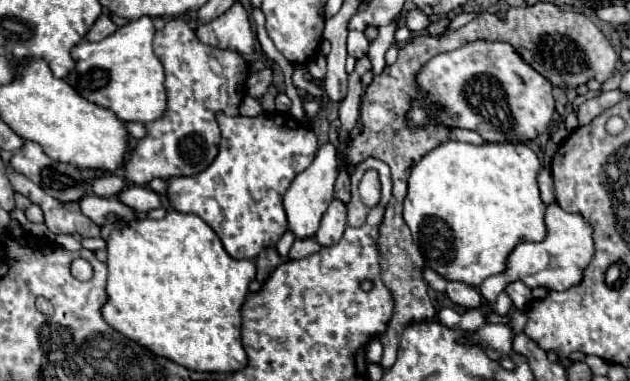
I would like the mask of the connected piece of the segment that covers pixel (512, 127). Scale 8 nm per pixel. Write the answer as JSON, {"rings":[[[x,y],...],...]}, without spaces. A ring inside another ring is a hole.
{"rings":[[[470,42],[464,44],[458,50],[444,52],[434,56],[420,72],[418,72],[418,84],[420,90],[426,92],[426,104],[438,102],[444,112],[438,116],[438,120],[450,128],[468,128],[478,132],[486,142],[528,142],[536,136],[544,134],[552,122],[554,114],[554,98],[552,98],[552,86],[542,78],[536,70],[530,70],[518,54],[514,54],[514,48],[504,42]]]}

